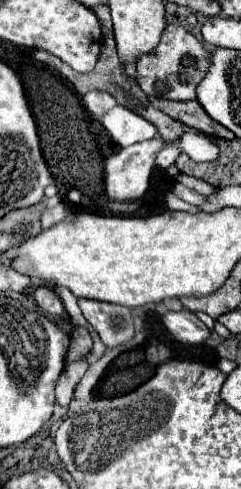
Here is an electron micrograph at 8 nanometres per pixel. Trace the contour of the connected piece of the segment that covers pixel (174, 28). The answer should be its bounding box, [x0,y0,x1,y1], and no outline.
[137,24,209,102]

